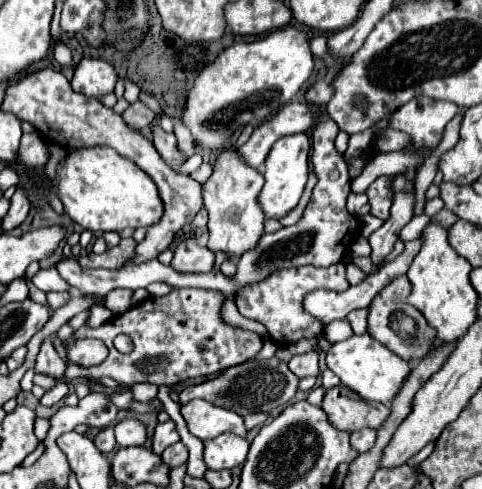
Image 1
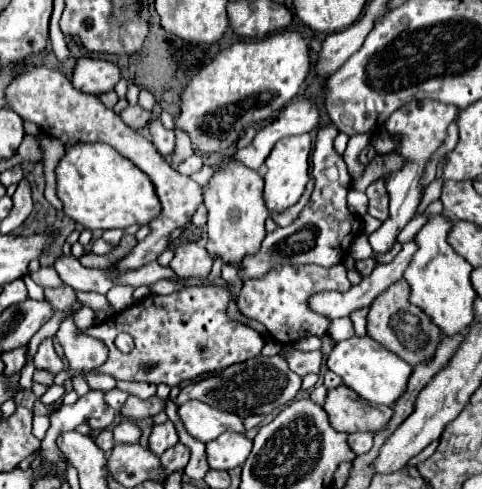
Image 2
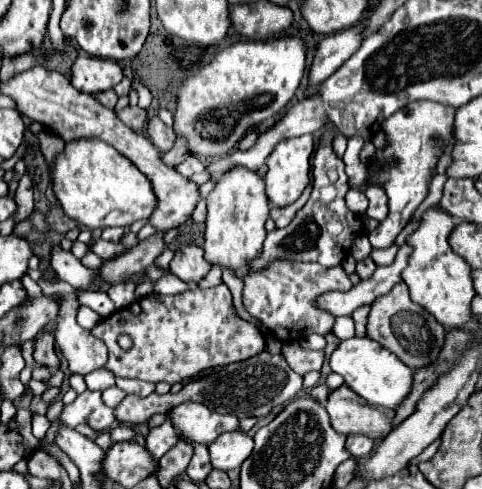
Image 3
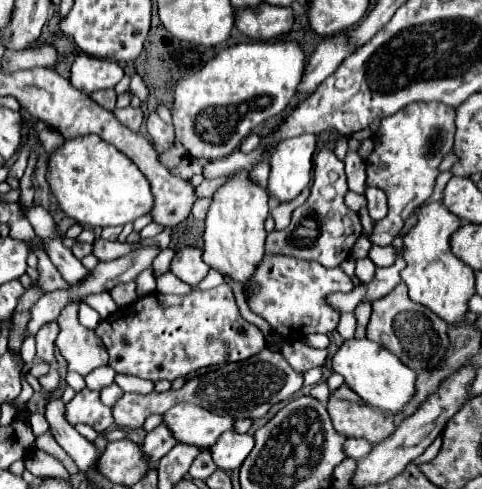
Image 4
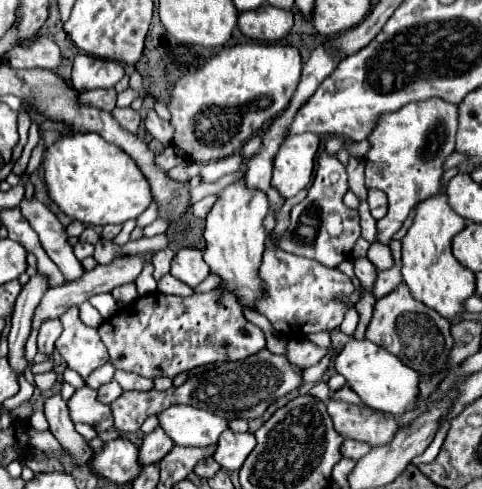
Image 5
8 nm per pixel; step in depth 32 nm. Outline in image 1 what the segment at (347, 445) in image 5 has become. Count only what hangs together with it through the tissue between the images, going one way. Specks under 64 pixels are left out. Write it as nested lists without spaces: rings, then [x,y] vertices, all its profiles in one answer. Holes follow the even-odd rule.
[[[370,428],[350,434],[350,444],[352,444],[352,448],[354,448],[358,454],[368,452],[368,450],[372,448],[374,440],[376,440],[376,430],[370,430]]]

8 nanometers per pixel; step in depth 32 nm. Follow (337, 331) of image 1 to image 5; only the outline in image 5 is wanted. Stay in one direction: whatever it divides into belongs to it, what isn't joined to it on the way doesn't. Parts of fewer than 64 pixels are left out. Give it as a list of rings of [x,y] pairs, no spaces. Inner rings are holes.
[[[350,308],[350,310],[346,312],[346,318],[344,318],[344,322],[340,324],[342,332],[344,332],[344,334],[354,334],[354,330],[356,330],[356,326],[358,326],[358,320],[360,320],[360,316],[358,316],[358,310],[356,310],[356,308]]]

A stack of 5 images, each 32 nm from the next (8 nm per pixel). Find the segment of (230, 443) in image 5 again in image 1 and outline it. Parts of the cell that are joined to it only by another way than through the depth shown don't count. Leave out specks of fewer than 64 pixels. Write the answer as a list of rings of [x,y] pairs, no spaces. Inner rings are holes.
[[[224,432],[216,440],[204,442],[204,462],[210,470],[230,470],[240,466],[250,450],[250,442],[242,436],[232,436]]]

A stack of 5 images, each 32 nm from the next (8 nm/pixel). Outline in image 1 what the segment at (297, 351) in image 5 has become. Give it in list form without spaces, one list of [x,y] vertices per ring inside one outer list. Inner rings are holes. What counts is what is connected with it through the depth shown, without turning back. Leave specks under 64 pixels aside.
[[[306,352],[306,354],[294,354],[288,362],[288,368],[298,376],[298,378],[306,378],[306,376],[318,376],[318,352]]]

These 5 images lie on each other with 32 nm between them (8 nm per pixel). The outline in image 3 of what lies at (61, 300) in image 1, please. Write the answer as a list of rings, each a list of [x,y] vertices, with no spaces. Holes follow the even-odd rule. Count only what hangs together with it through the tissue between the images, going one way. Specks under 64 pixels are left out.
[[[54,276],[56,280],[54,282],[48,282],[48,280],[40,280],[40,288],[42,288],[42,294],[44,296],[54,296],[54,294],[60,294],[64,300],[60,304],[60,314],[58,314],[58,330],[56,330],[56,344],[60,346],[64,358],[68,360],[68,368],[70,372],[78,372],[82,376],[86,376],[88,372],[104,366],[104,360],[106,360],[106,348],[104,348],[104,342],[94,338],[90,334],[90,330],[84,330],[82,326],[78,326],[76,322],[76,312],[78,312],[78,306],[80,302],[76,300],[76,292],[70,284],[64,284],[58,276]]]

